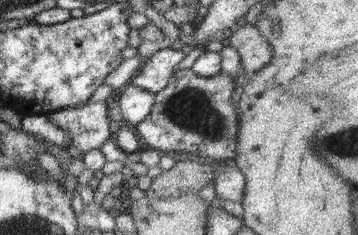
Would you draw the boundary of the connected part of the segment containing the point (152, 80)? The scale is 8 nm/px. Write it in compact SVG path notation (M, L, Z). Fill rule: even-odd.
M172 47L156 51L143 62L139 72L130 83L151 93L161 91L169 83L175 65L179 65L186 54L187 49L175 50Z

